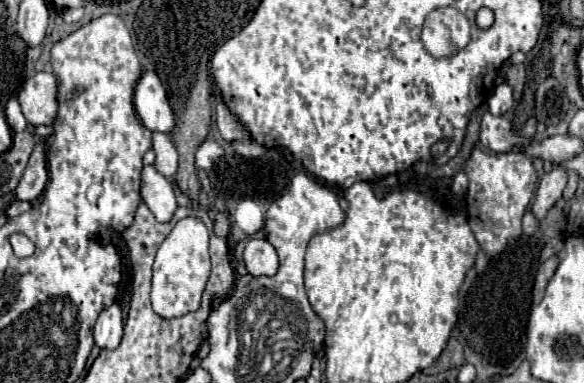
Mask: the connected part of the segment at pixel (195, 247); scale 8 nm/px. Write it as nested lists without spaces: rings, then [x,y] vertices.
[[[187,216],[175,224],[169,236],[157,250],[153,264],[153,290],[151,302],[153,310],[162,318],[175,318],[194,312],[201,304],[201,294],[211,272],[209,262],[209,232],[207,226],[195,218]]]

